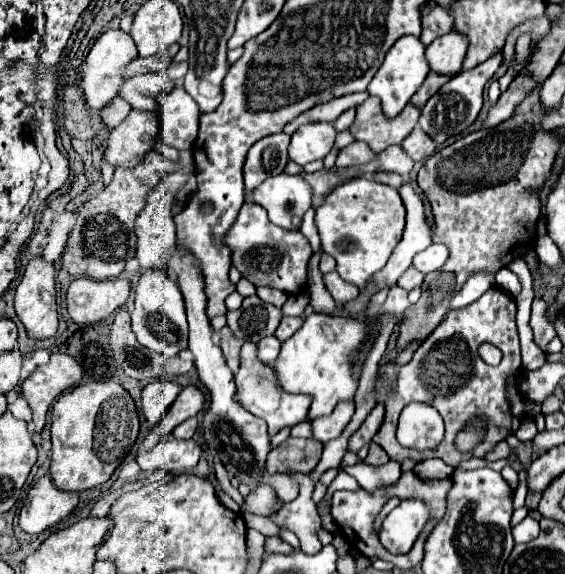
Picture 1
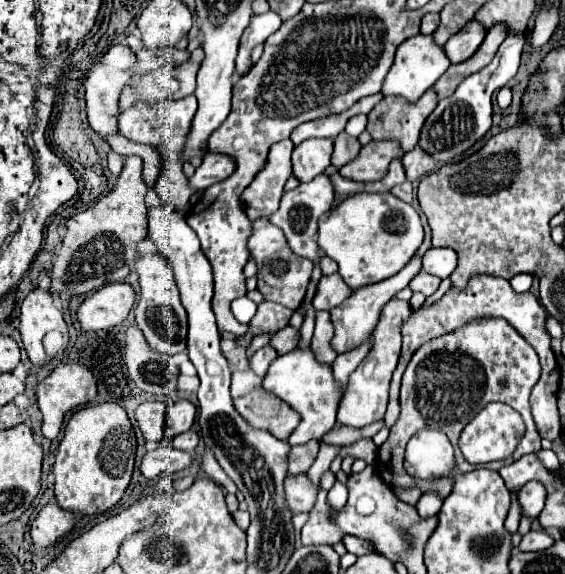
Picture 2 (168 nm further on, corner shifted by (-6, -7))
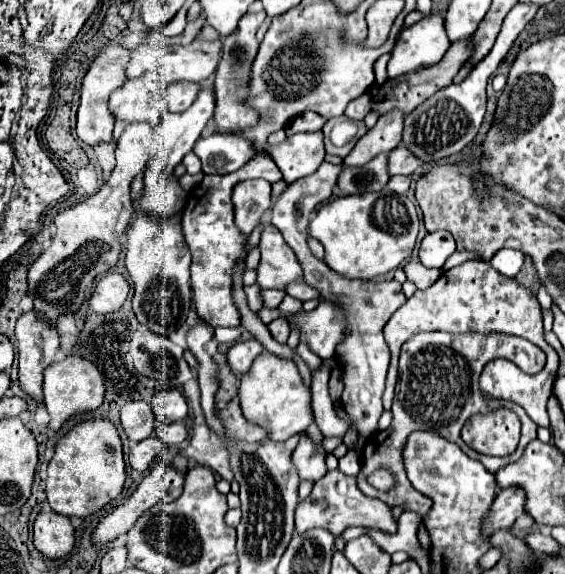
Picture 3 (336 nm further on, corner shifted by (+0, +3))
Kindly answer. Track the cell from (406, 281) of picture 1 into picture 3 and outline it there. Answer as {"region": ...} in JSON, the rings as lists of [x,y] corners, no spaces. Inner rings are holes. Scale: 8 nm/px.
{"region":[[[408,261],[404,265],[404,273],[406,273],[408,281],[412,281],[416,285],[416,289],[428,289],[442,275],[440,269],[428,269],[420,261]]]}

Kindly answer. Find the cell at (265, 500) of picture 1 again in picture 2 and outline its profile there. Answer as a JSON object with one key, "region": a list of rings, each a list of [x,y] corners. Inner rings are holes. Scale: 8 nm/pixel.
{"region":[[[302,473],[302,475],[290,477],[290,481],[284,483],[284,493],[286,493],[286,505],[296,515],[296,513],[306,513],[310,511],[310,507],[314,507],[318,489],[310,487],[306,473]]]}

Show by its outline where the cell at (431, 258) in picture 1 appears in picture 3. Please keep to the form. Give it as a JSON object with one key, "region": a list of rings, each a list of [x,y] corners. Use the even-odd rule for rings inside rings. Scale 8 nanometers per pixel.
{"region":[[[434,231],[428,233],[420,243],[420,261],[426,267],[438,267],[446,263],[446,259],[456,251],[454,237],[448,231]]]}

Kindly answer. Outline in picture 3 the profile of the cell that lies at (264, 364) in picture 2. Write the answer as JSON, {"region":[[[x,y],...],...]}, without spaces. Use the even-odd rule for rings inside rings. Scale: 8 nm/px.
{"region":[[[248,339],[248,341],[242,341],[242,343],[234,343],[228,353],[226,353],[226,359],[228,359],[228,365],[232,369],[234,375],[244,375],[252,361],[264,351],[264,347],[260,343],[256,343],[254,339]]]}

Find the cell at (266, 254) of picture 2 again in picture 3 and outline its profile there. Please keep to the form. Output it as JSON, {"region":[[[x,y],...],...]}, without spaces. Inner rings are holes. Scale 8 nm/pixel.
{"region":[[[266,225],[260,237],[262,259],[258,265],[258,285],[262,289],[284,289],[288,283],[302,279],[300,263],[274,225]]]}

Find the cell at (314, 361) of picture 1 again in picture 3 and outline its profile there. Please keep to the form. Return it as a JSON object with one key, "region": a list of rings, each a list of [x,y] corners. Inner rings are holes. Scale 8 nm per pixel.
{"region":[[[266,351],[258,355],[250,371],[240,377],[238,397],[244,417],[254,425],[264,427],[272,441],[286,441],[292,435],[306,431],[314,417],[310,405],[310,389],[304,387],[296,365],[292,361],[280,361],[280,357]]]}

